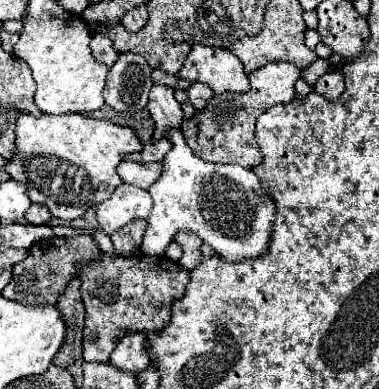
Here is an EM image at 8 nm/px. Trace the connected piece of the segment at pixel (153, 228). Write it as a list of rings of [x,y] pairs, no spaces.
[[[171,130],[167,140],[173,144],[173,150],[163,160],[165,170],[161,178],[149,188],[153,208],[147,220],[141,252],[163,256],[165,246],[173,236],[179,230],[189,230],[229,262],[263,256],[269,246],[275,204],[261,190],[255,172],[237,164],[213,164],[197,158],[185,144],[181,130]]]

